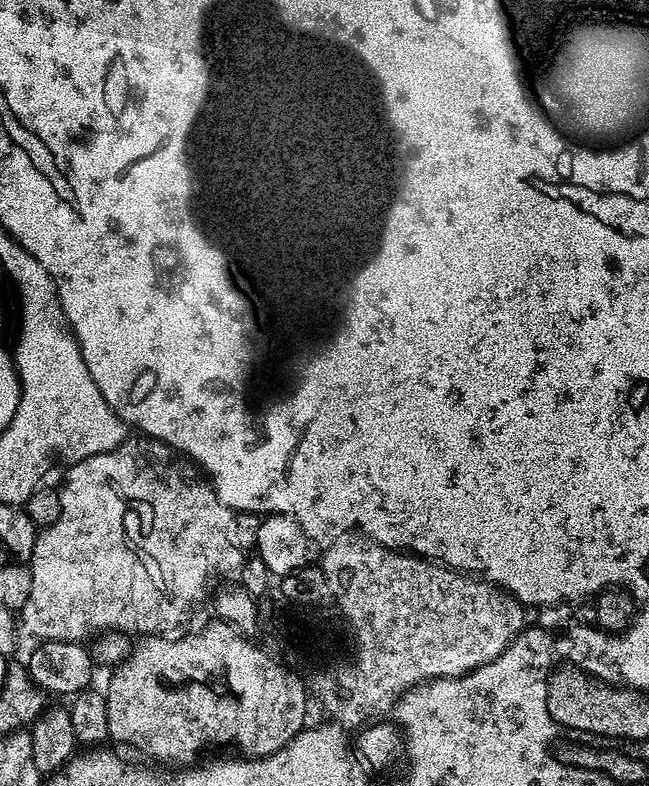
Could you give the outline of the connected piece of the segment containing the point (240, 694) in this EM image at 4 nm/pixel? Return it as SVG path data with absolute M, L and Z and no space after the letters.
M223 622L208 624L201 632L192 632L189 636L177 635L175 638L165 638L163 635L146 636L135 641L132 651L111 673L112 681L106 687L106 699L108 701L108 735L114 741L125 744L128 748L137 748L144 756L153 756L156 760L165 760L172 766L188 766L197 759L203 748L208 748L211 744L237 744L241 748L243 755L248 758L258 756L269 756L282 746L286 746L305 727L304 719L308 716L308 698L306 685L299 675L293 674L279 659L275 660L268 652L263 652L249 637L244 636L234 626Z

